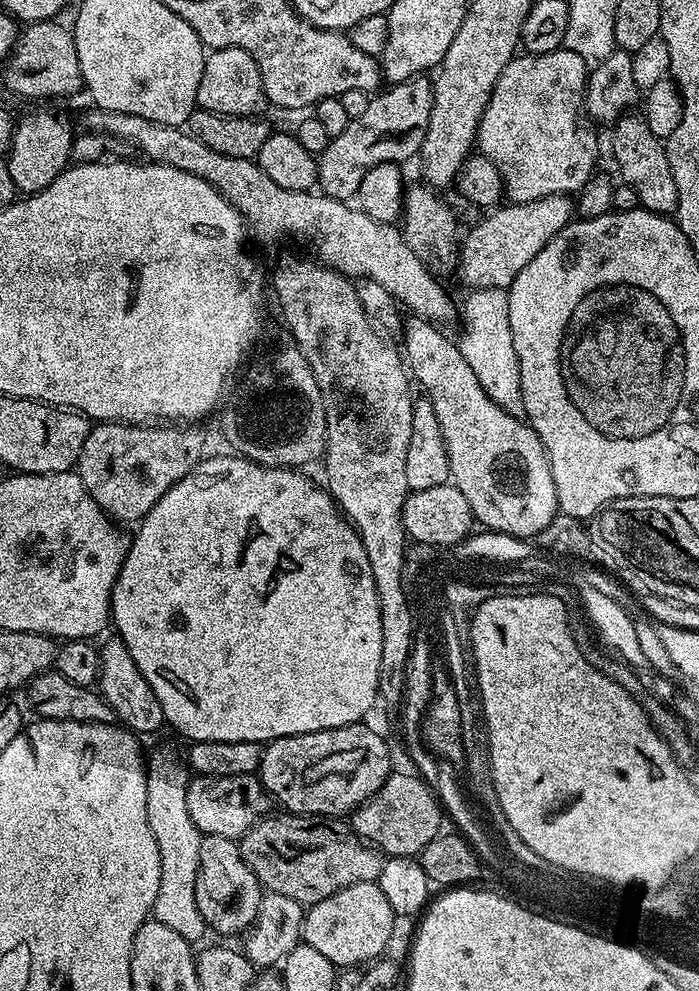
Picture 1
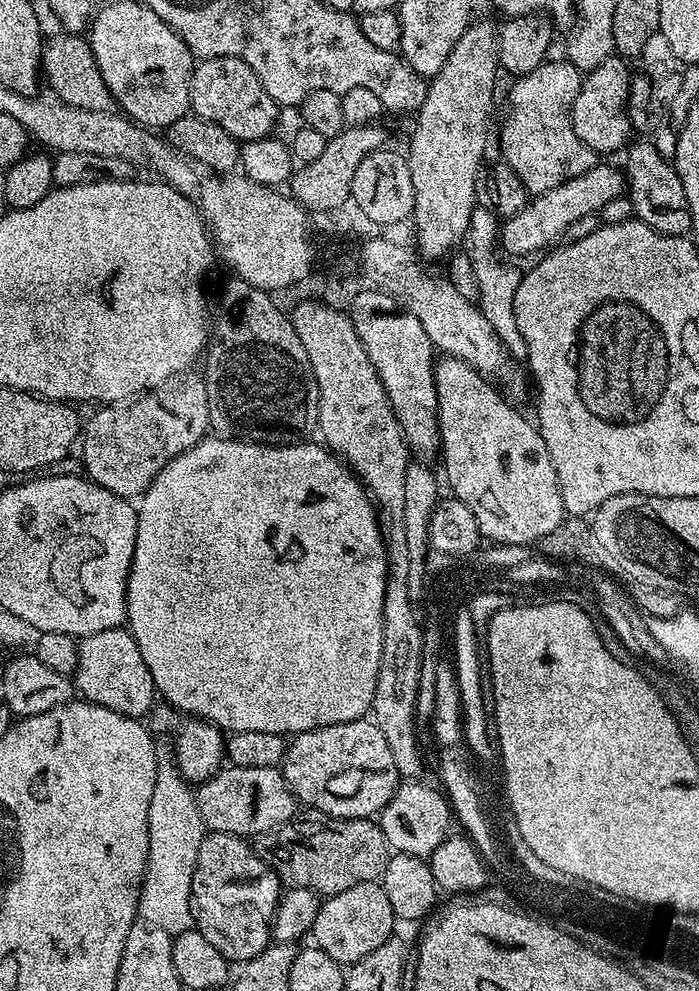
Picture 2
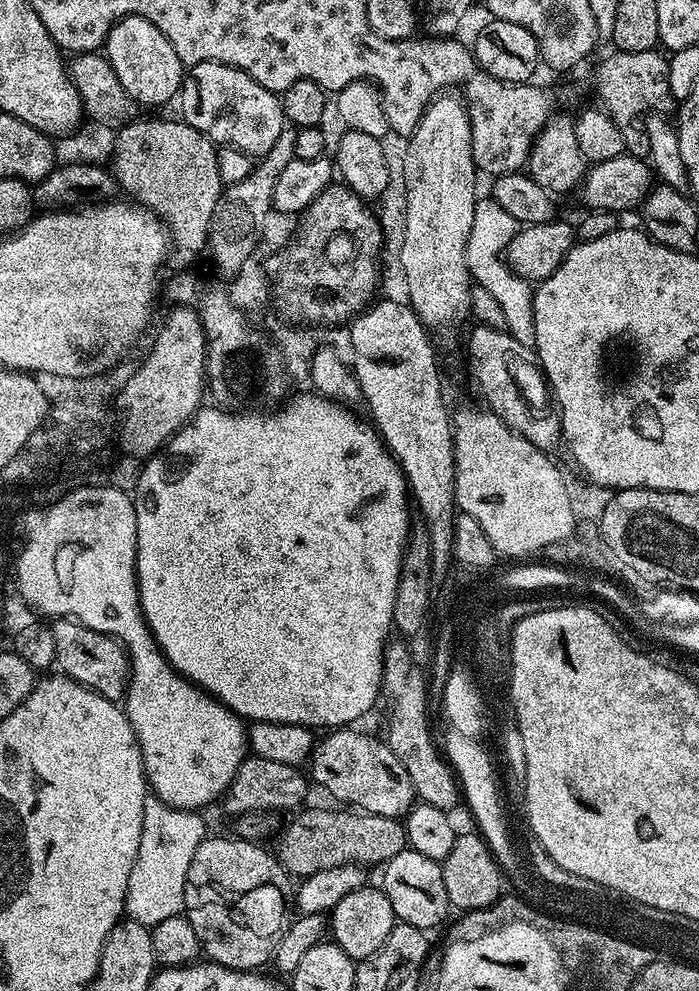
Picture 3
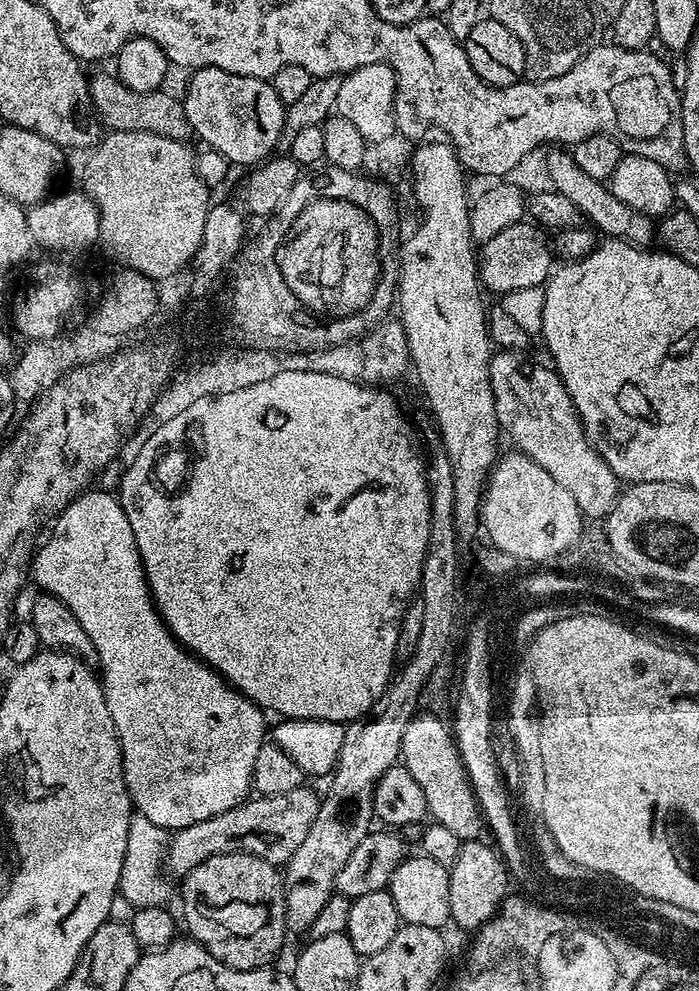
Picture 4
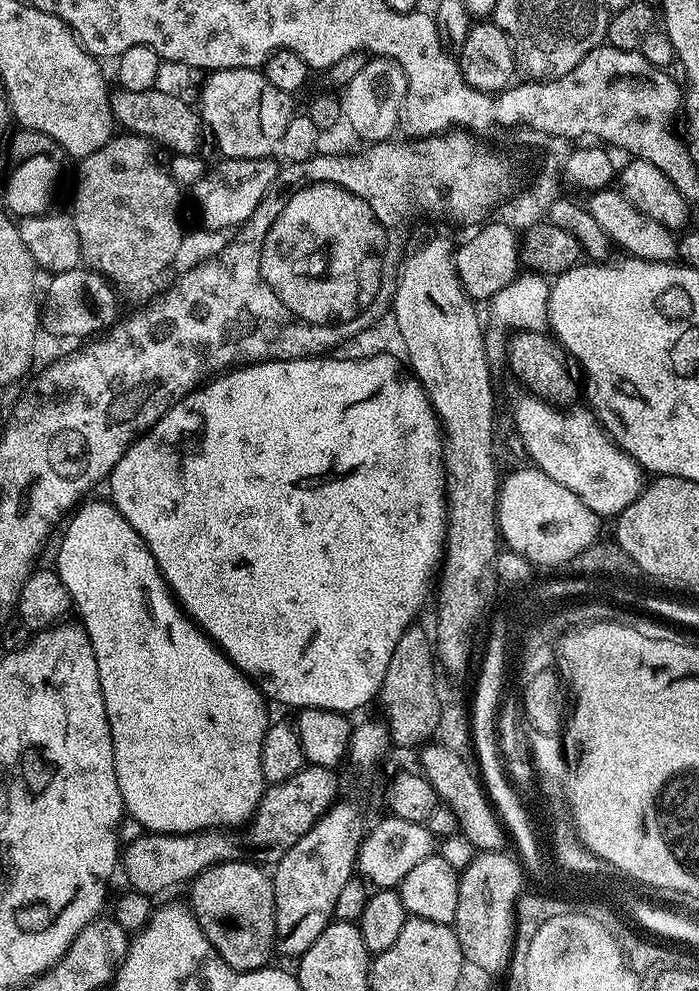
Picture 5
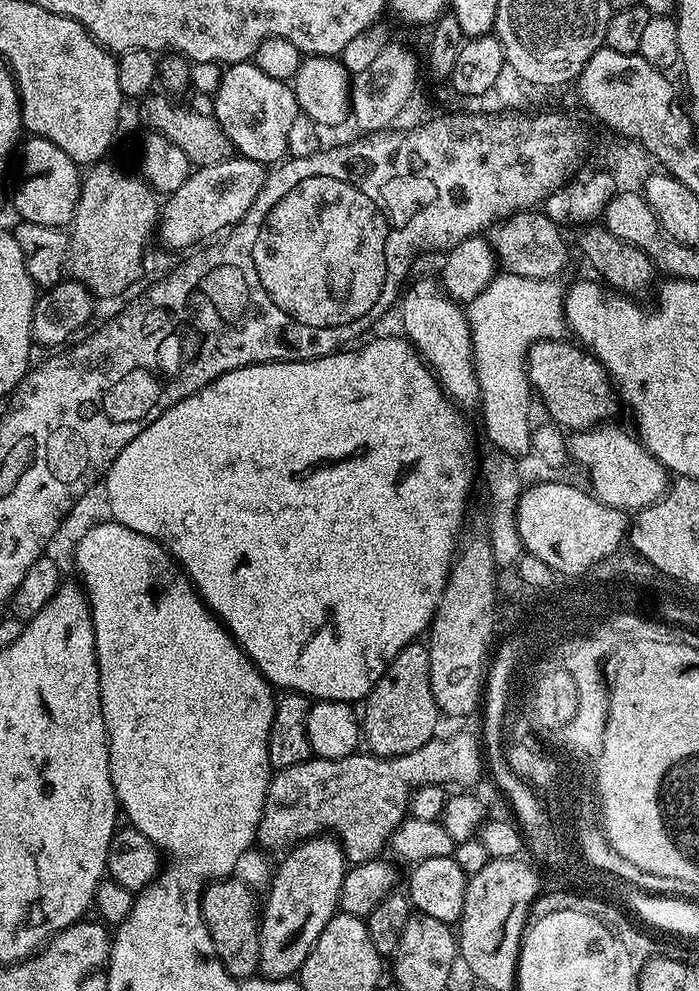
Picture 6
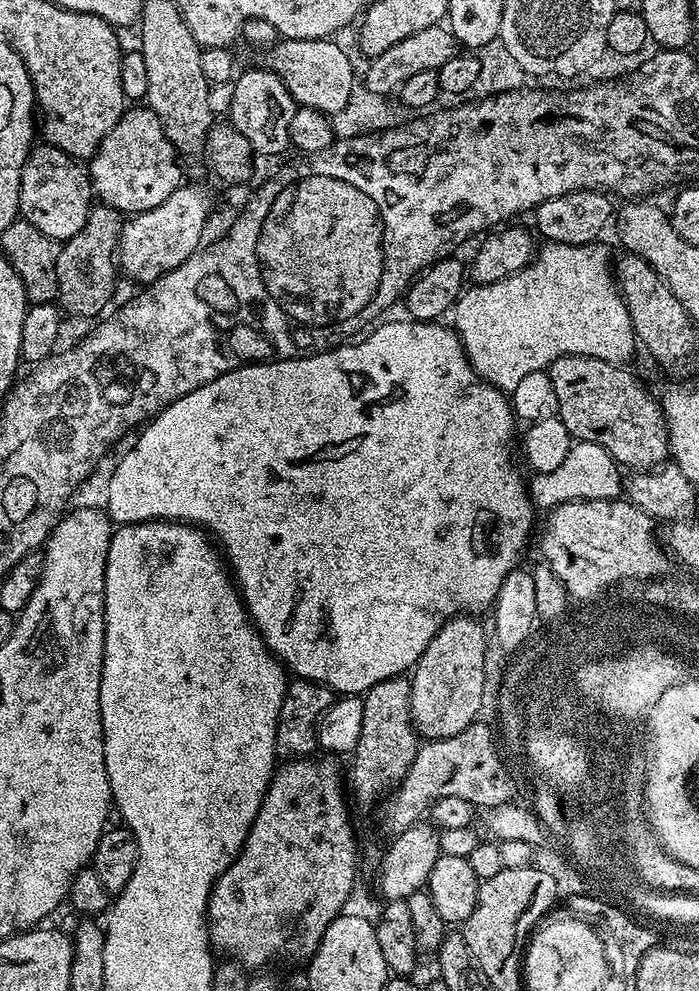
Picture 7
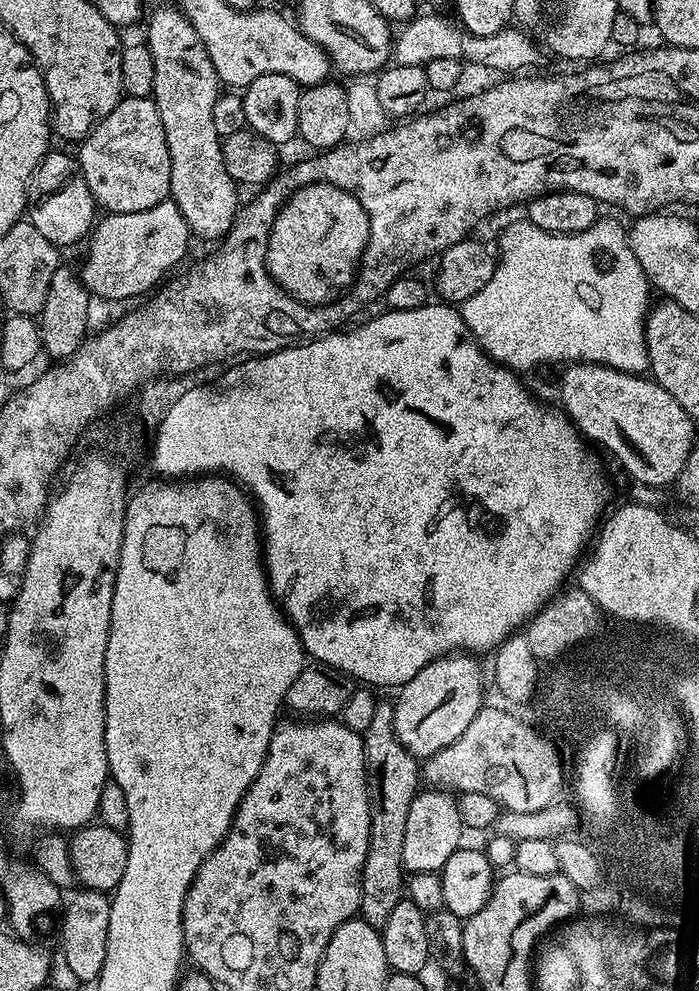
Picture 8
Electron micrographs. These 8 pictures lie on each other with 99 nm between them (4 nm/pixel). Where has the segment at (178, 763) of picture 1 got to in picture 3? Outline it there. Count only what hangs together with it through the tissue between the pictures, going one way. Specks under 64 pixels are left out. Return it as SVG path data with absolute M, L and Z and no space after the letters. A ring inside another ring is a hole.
M153 795L144 800L142 814L142 838L138 842L138 858L134 858L134 870L130 870L130 882L126 882L124 910L127 919L151 930L166 918L181 915L184 910L186 874L194 850L206 839L204 820L199 811L175 808Z

